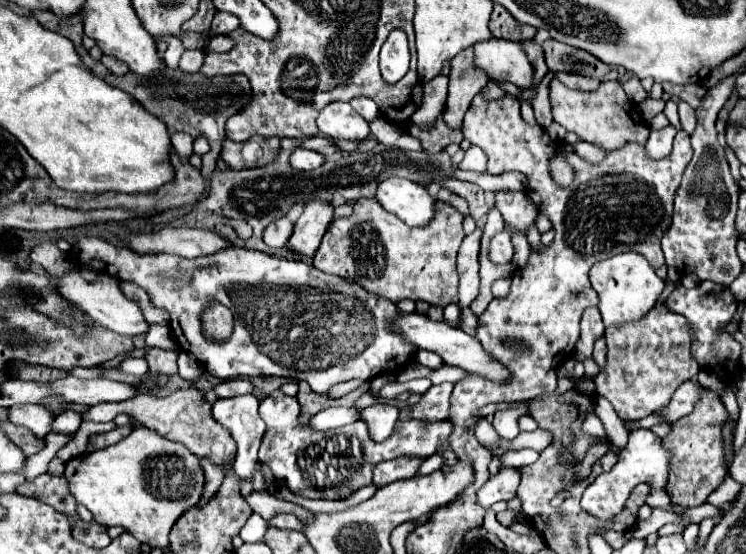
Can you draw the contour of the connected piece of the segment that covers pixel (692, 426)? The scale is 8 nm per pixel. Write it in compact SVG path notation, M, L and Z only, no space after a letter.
M703 393L703 399L695 405L693 413L675 421L671 425L671 433L665 437L665 445L673 453L671 471L669 471L669 485L667 493L675 505L681 507L697 507L705 503L711 491L715 491L723 477L727 475L725 453L723 453L723 437L721 425L727 419L727 411L717 397L717 393Z

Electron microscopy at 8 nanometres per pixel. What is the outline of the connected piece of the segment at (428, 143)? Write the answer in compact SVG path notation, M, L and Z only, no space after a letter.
M439 117L439 119L437 119L437 125L435 125L431 131L421 131L421 129L419 129L419 139L421 139L421 145L423 145L425 151L429 151L429 153L439 153L439 151L443 151L443 147L449 145L449 143L461 143L463 135L461 135L461 131L451 131L451 129L443 123L443 119Z

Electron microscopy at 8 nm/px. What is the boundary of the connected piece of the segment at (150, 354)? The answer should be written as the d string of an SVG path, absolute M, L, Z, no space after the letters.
M159 347L145 349L145 361L149 363L149 373L161 373L161 375L175 375L178 372L178 353L169 353Z

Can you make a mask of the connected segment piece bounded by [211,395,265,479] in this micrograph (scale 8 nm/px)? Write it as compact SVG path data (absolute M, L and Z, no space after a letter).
M239 395L231 399L219 399L211 407L211 415L219 425L231 431L237 441L237 453L233 469L241 479L255 475L257 449L261 445L265 425L257 413L259 401L253 395Z

